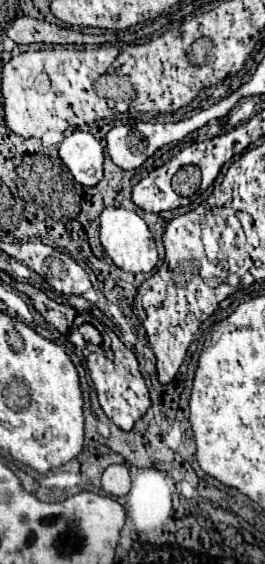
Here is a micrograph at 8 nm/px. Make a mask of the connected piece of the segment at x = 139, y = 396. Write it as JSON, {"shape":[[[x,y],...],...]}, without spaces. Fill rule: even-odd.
{"shape":[[[84,326],[84,334],[80,330],[80,338],[86,342],[84,348],[84,358],[90,370],[90,378],[96,386],[98,392],[98,402],[104,410],[104,414],[122,430],[132,430],[134,422],[148,410],[150,406],[150,396],[148,396],[148,388],[144,384],[144,378],[138,370],[138,360],[134,356],[132,350],[128,350],[118,336],[112,330],[96,330],[96,328],[88,328]],[[108,336],[108,340],[104,338]],[[108,342],[108,348],[106,348]]]}

